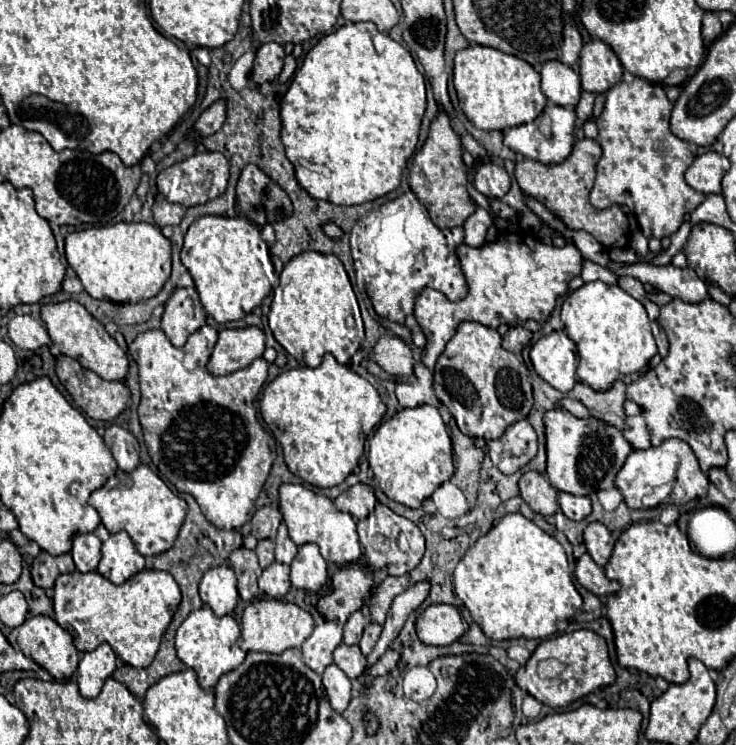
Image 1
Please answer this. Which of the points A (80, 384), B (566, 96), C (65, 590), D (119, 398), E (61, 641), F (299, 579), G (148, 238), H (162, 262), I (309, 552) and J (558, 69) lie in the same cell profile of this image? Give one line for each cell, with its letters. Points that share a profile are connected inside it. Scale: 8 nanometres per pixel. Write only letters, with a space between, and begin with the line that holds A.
A D
B J
C
E
F I
G H

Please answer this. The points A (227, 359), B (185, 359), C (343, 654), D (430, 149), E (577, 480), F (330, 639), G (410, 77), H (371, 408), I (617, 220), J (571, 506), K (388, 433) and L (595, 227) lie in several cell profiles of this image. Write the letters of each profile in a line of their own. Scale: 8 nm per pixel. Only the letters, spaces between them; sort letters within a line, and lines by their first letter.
A
B
C
D
E
F
G
H
I L
J
K

